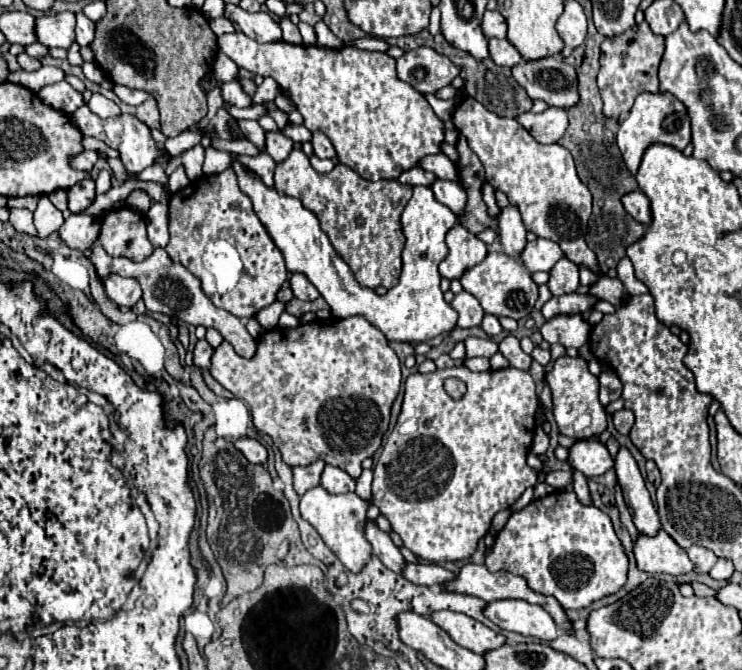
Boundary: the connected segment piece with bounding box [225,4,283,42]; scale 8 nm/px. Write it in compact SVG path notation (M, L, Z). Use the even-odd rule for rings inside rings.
M227 4L225 6L225 18L235 22L237 28L245 36L249 36L257 42L279 42L279 40L283 40L277 20L273 20L273 16L267 12L251 14L251 12L241 10L235 4Z

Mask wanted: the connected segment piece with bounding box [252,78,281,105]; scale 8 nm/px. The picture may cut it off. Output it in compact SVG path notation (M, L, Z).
M265 78L263 84L257 88L252 96L253 104L262 104L265 100L275 100L275 96L281 92L277 82L273 78Z

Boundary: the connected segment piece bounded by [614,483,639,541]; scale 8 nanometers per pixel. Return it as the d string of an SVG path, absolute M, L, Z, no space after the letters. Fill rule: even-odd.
M618 483L615 486L614 496L617 507L619 509L620 520L628 530L632 540L635 541L639 535L639 532L635 525L633 524L631 513L629 512L627 506L625 505L623 494L621 492L621 487L619 486Z

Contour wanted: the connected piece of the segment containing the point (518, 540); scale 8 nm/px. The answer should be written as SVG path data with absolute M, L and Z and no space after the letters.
M557 490L509 516L493 550L485 554L485 566L523 576L535 592L555 596L567 610L581 610L623 588L629 558L605 512L581 504L575 492Z

